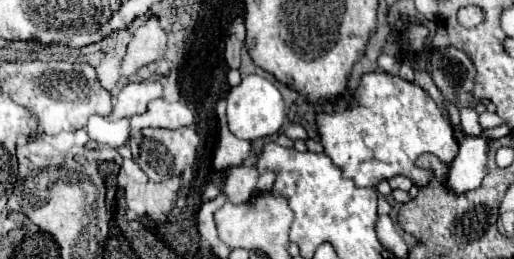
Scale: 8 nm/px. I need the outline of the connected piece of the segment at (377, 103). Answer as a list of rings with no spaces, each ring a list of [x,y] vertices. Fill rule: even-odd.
[[[372,72],[362,78],[350,108],[334,116],[318,114],[318,130],[324,152],[332,162],[352,178],[356,186],[376,186],[378,180],[390,180],[392,176],[406,176],[418,188],[432,182],[434,174],[424,172],[414,166],[414,160],[430,152],[438,156],[444,164],[450,164],[458,152],[458,142],[450,124],[442,118],[436,102],[416,84],[388,72]],[[376,160],[380,164],[368,164]]]

